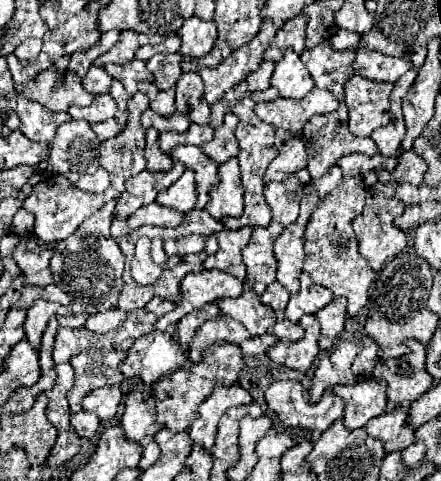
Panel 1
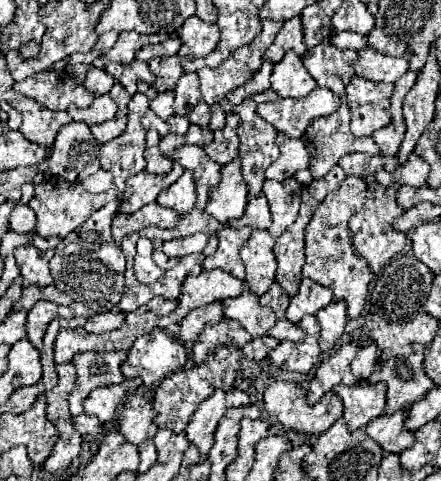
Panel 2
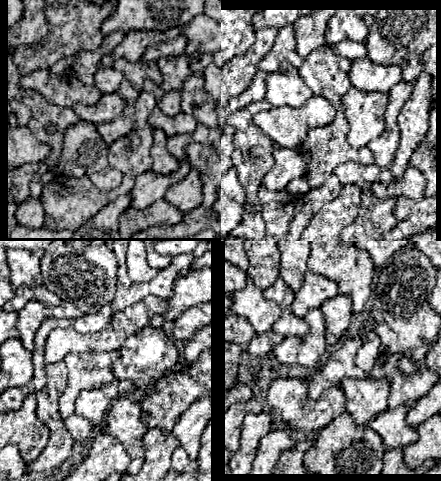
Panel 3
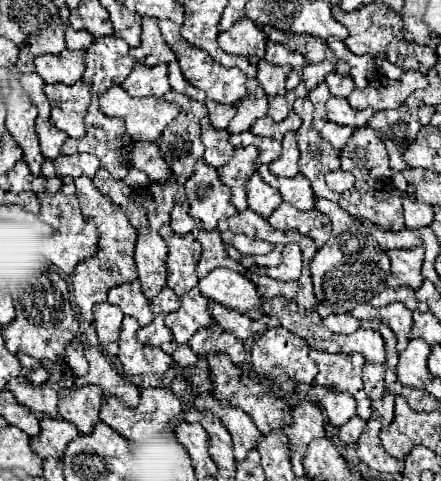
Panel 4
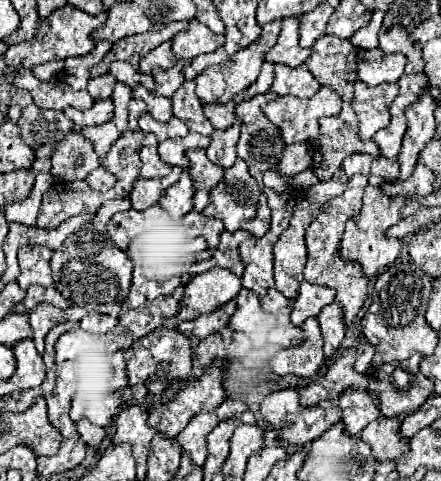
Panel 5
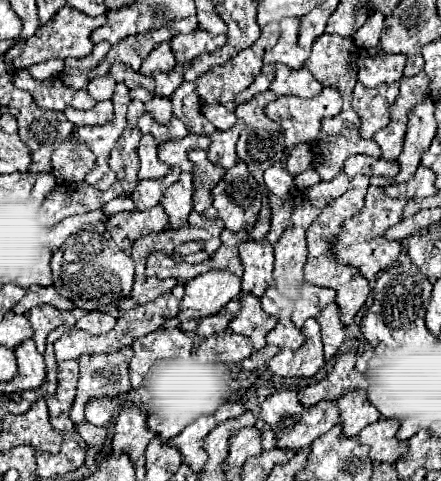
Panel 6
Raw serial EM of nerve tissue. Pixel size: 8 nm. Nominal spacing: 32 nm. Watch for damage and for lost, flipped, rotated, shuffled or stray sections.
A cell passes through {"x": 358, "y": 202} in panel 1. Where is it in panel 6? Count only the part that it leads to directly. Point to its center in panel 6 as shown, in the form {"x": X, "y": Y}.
{"x": 322, "y": 269}

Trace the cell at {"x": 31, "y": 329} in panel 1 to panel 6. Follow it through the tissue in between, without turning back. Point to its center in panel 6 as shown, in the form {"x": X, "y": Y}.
{"x": 44, "y": 319}

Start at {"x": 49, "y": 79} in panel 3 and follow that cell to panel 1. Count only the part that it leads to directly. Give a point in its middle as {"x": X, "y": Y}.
{"x": 56, "y": 89}

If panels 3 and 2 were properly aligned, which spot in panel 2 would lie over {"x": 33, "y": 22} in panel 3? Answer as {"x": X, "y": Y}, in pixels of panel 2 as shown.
{"x": 25, "y": 25}

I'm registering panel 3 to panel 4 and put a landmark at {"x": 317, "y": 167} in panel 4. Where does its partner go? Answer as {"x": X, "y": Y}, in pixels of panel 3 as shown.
{"x": 131, "y": 164}

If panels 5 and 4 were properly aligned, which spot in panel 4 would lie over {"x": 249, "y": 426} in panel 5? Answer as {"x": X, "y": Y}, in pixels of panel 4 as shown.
{"x": 191, "y": 426}

